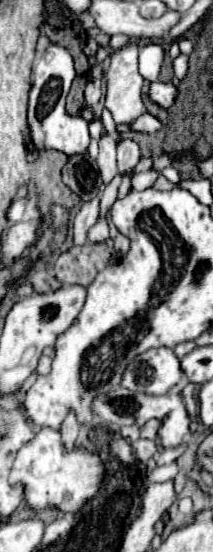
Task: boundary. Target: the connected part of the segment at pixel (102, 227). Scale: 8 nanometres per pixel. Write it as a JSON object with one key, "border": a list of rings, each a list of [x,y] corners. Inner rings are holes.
{"border":[[[101,219],[101,221],[97,221],[97,223],[89,229],[89,241],[101,243],[101,241],[105,241],[105,239],[109,239],[109,223],[107,223],[107,219]]]}

